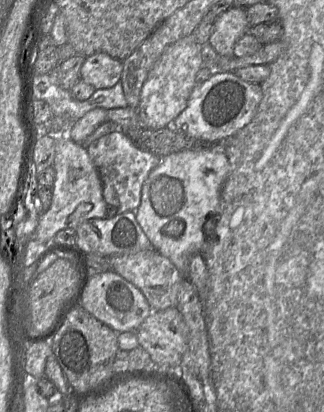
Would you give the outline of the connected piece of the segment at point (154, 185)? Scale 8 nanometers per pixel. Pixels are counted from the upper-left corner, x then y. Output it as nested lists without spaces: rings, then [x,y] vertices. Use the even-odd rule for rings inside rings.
[[[207,144],[161,157],[159,165],[143,184],[136,219],[154,249],[167,257],[182,274],[187,272],[192,256],[201,254],[205,244],[204,224],[219,209],[221,189],[229,172],[230,163],[223,147]],[[173,221],[183,224],[178,236],[163,233],[163,228]]]

